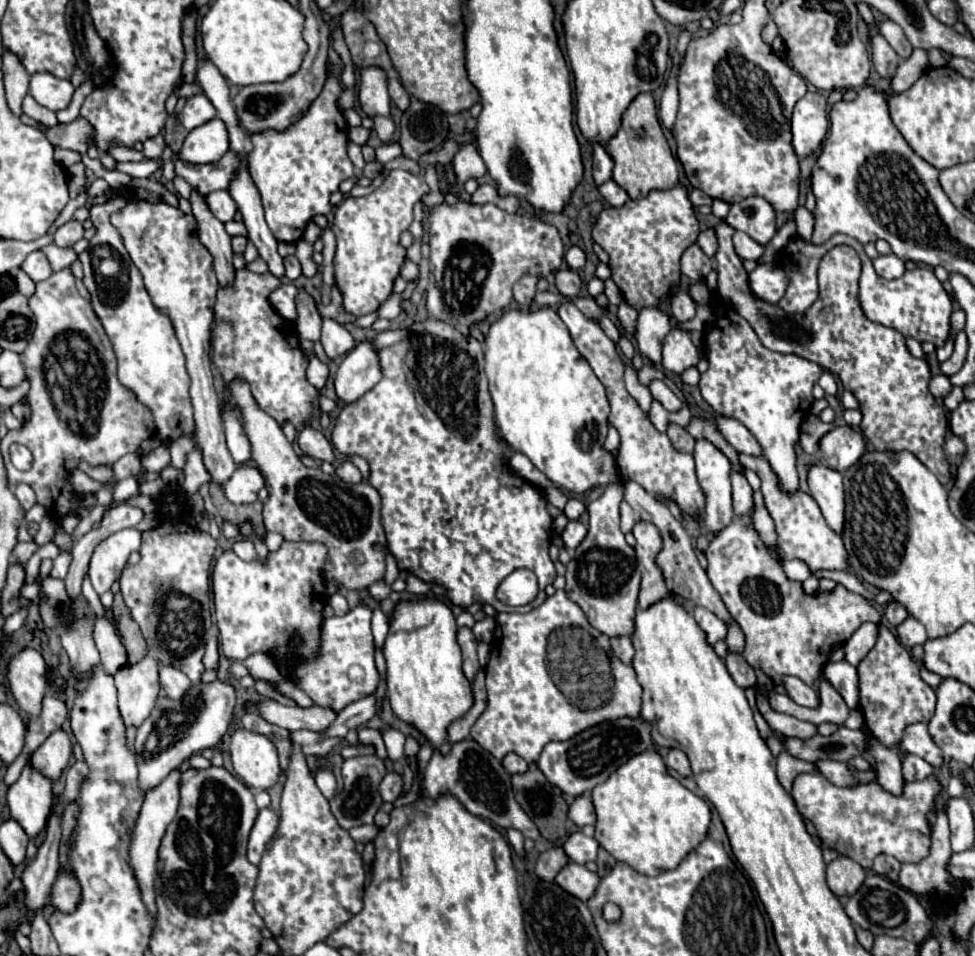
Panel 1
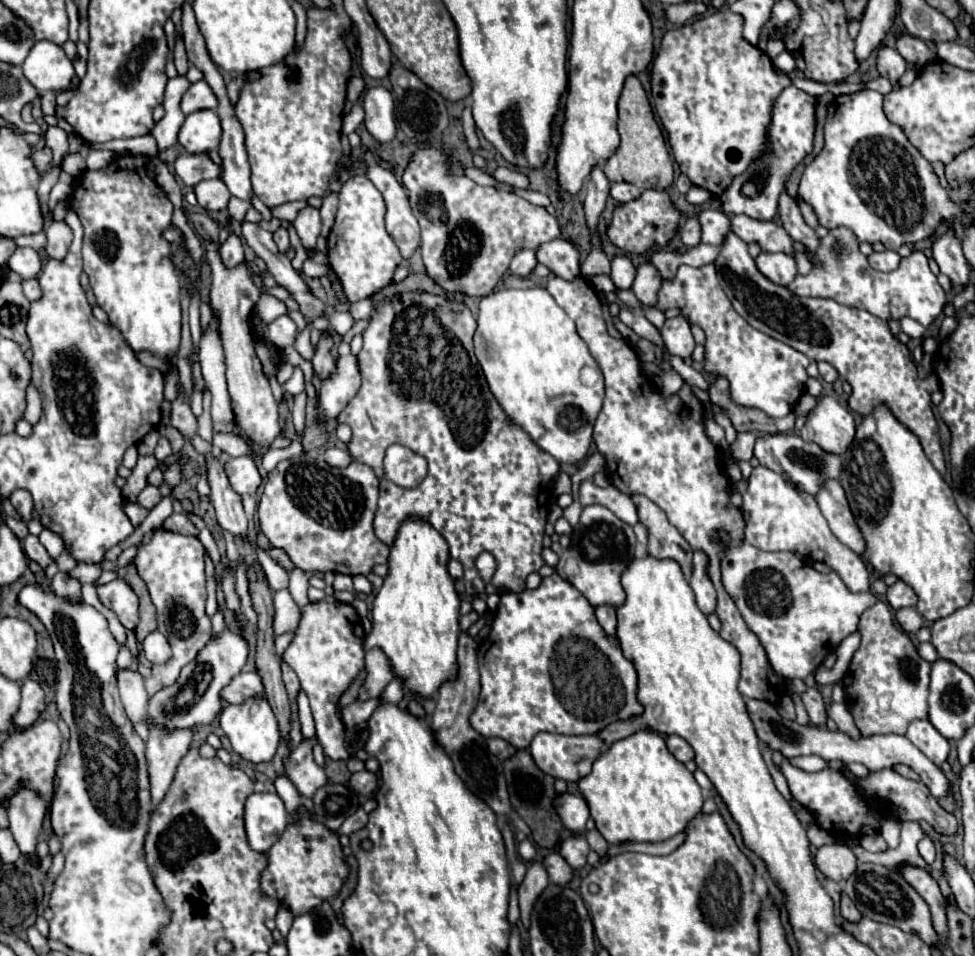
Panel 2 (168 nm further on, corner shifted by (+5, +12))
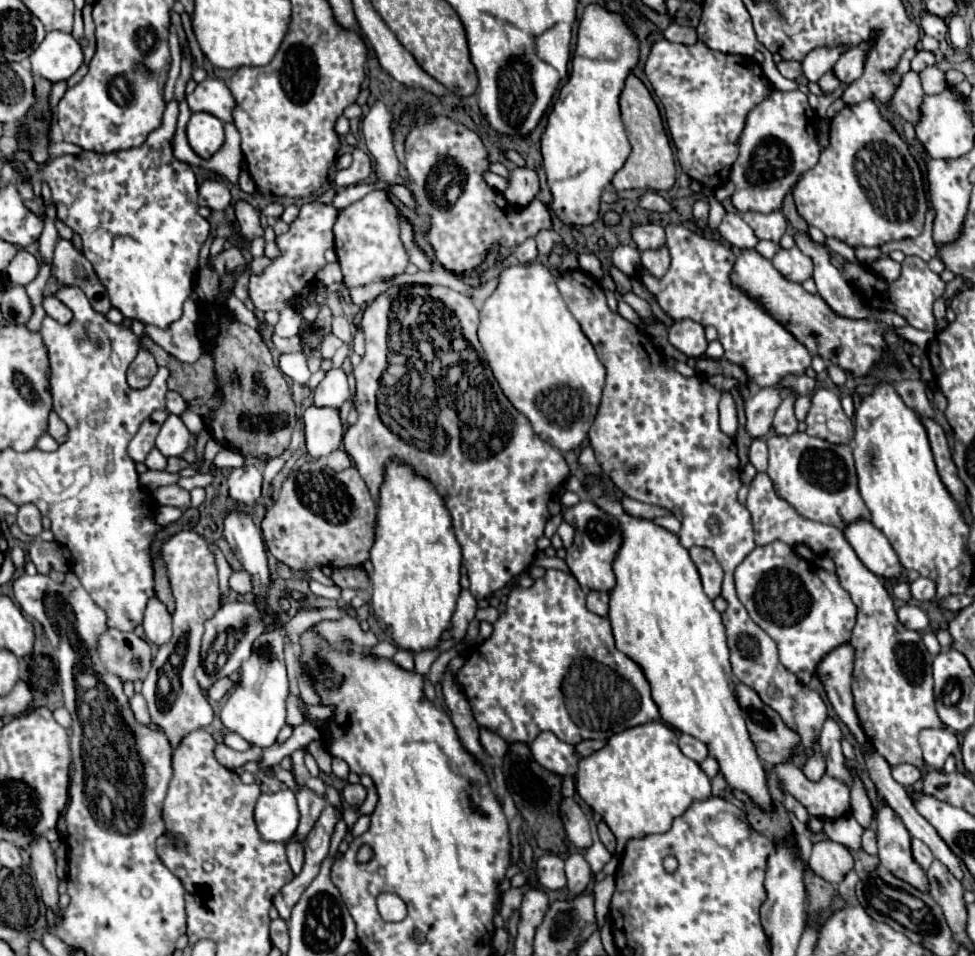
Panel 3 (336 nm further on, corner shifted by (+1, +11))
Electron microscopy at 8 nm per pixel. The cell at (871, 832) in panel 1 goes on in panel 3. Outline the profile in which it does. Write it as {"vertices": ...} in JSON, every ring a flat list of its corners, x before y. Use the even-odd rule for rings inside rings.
{"vertices":[[793,762,777,764,773,774,785,786,785,792,793,794,811,816,835,820,845,816,851,808,849,786,829,774,817,782,811,782]]}

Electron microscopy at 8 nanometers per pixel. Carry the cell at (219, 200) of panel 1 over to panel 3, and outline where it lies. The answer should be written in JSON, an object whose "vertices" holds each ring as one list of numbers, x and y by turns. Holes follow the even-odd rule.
{"vertices":[[205,180,199,186,199,206,207,206,209,210,225,210,231,204,231,192,225,182]]}

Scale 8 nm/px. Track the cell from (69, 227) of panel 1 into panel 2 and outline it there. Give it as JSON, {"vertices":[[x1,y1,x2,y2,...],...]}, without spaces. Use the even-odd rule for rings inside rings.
{"vertices":[[53,221,47,229,47,253,51,259,63,259,67,255,67,249,73,239,73,231,65,225,65,221]]}

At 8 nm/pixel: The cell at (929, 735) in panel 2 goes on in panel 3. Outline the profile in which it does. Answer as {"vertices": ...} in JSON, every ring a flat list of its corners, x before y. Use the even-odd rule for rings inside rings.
{"vertices":[[925,728,919,732,919,744,925,764,941,768,945,760,959,748,957,736,947,728]]}

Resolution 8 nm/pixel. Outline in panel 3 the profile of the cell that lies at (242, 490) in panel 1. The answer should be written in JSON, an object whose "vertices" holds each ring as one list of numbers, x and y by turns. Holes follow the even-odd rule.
{"vertices":[[241,466,231,470,227,482,229,482,229,496,237,504,249,504,261,496,263,474,257,466]]}

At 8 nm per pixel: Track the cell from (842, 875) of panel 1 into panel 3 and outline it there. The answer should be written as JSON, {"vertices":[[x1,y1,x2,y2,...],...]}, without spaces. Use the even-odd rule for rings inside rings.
{"vertices":[[831,840,815,844,807,862,817,876,825,878,831,884,839,884,845,878,845,874,853,870,851,852,845,846]]}

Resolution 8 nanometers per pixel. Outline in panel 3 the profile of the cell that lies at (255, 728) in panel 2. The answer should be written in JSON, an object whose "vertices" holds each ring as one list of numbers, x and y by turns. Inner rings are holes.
{"vertices":[[269,630,255,640,251,658,241,666,239,684,233,688,225,706,221,708,221,722,227,730,245,738,251,746,265,750,277,742,277,734,285,726,287,694,289,684,283,658,283,636,279,630]]}

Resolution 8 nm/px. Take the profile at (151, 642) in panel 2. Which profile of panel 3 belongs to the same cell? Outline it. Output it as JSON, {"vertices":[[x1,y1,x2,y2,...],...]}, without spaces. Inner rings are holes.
{"vertices":[[151,598,147,604,143,628,145,640,153,646,163,646,171,638,171,616,157,598]]}

